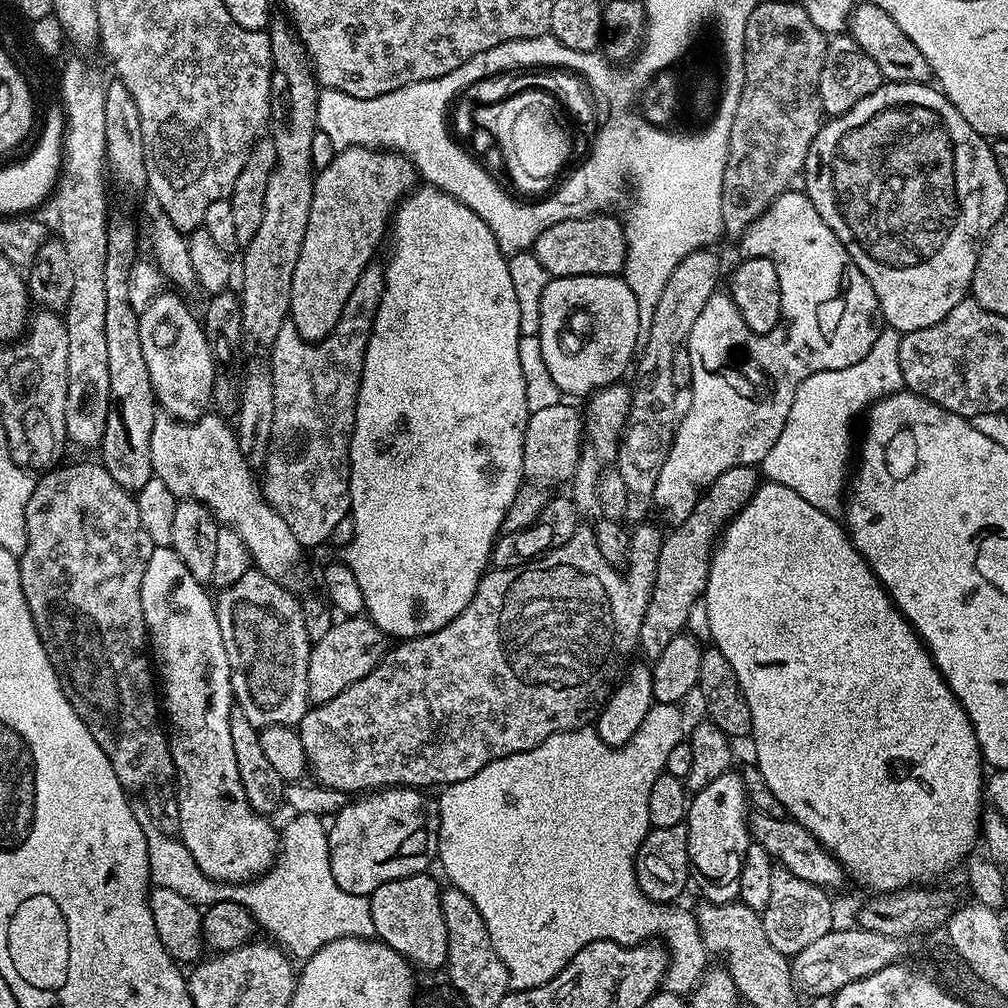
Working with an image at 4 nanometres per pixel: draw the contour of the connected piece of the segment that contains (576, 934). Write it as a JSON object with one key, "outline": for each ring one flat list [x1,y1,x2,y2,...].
{"outline":[[653,703,646,718,642,718,642,726,638,726,634,738,630,738,630,742,626,742,620,748,611,748,609,744,602,742,602,738,592,726,579,728,573,732,559,732,530,750,492,760,486,766,482,766,482,770,478,770,474,778,454,782,441,791,444,793,438,796,440,805,438,864,444,867,444,872,448,875,447,883,462,890,462,894,466,894,466,898,470,898,470,902,478,906,478,914,482,914,482,922,486,922,486,930,490,930,490,942,494,942,494,950,498,950,498,958,502,958,508,971,509,989,521,992,550,982,572,961,574,954,578,954,578,950,582,950,582,946,590,942,609,940,619,944,643,944,653,938,659,938,668,949,668,970,664,974,663,987,677,994,688,994,699,984,701,976,709,967,710,954,702,942,695,915,691,911,683,912,682,909,676,908,680,906,656,904,652,900,647,900,636,881,636,855,650,827,650,789,658,777,665,775,664,768,670,750,686,736,686,724,684,728,684,720,680,717,679,710,675,704]]}

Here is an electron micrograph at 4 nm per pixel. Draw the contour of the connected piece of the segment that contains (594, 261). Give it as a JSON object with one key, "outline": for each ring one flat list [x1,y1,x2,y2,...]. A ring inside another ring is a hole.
{"outline":[[597,214,577,220,558,222,544,230,536,239,534,253,538,262,548,271,549,277,557,276,620,276,624,270,627,256,627,244,624,237,624,225,612,214]]}

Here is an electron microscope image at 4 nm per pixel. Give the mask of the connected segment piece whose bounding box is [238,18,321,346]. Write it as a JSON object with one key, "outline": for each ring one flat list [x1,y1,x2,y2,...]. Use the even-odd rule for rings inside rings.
{"outline":[[273,19,270,24,270,35,272,38,272,118,270,121,270,139,276,147,276,165,270,174,270,182,266,182,266,198,264,199,264,209,262,210,262,222,258,225,258,234,254,234,252,240,247,241,244,252,244,277,240,280,240,288,238,287,238,295,241,302,241,316,244,323,244,332,250,337,253,336,258,343,264,346,271,345,272,339,278,334,278,330,282,328,284,323,289,319,290,313,290,282,294,282,294,266,298,266,298,254,302,250,302,238,306,238,306,218,310,218,310,202,314,198,314,167,311,156,311,146,314,143,314,136,318,131,316,126,316,115,318,114,318,98,321,94,321,89,316,82,316,73,313,69,312,62,308,58,308,51,304,46,303,41,296,35,293,25,287,19]]}

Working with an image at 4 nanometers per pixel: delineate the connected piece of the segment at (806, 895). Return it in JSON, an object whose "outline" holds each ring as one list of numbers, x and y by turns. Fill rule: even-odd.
{"outline":[[774,867,770,889,770,902,766,902,762,919,766,938,770,938,770,946,778,950,786,957,797,956,806,946,818,942,822,934,833,931,832,902,828,898,829,893,819,888,816,884,802,882,790,870]]}

